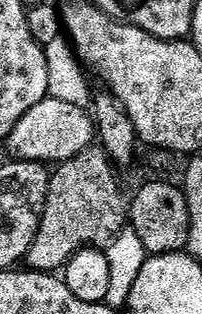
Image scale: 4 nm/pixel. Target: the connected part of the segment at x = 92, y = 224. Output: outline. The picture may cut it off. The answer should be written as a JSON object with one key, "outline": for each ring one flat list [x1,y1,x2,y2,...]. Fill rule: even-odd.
{"outline":[[98,145,86,147,77,157,58,164,51,171,51,184,45,201,45,209,41,217,41,225,37,229,37,237,27,251,26,266,33,271,59,273,77,252,87,248,106,249,118,235,122,234,129,223,129,195,123,192,119,184,120,172]]}

